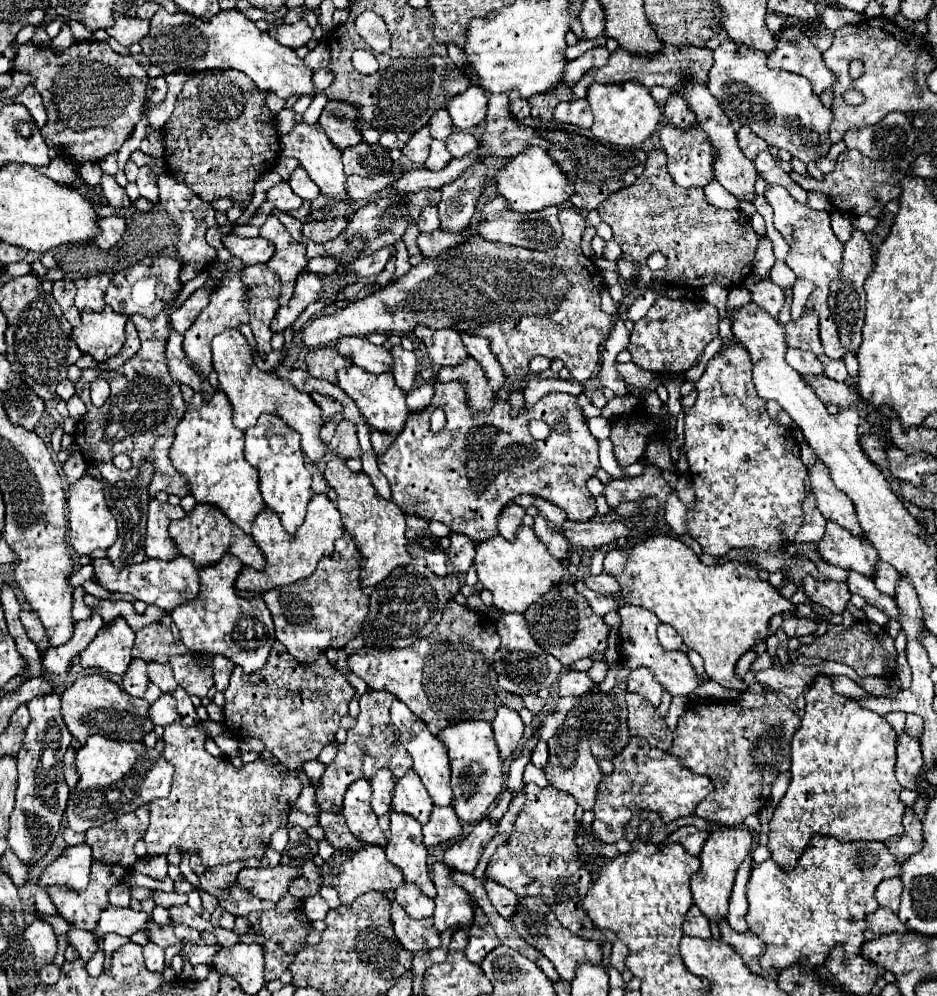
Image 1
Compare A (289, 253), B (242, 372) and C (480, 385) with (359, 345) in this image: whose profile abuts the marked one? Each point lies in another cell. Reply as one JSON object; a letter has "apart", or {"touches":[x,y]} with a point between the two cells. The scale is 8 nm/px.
{"A":"apart","B":"apart","C":"apart"}

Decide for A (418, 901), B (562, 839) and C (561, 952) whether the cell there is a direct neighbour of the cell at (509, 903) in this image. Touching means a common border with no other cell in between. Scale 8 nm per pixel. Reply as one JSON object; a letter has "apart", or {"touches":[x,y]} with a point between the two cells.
{"A":"apart","B":{"touches":[503,886]},"C":{"touches":[515,908]}}

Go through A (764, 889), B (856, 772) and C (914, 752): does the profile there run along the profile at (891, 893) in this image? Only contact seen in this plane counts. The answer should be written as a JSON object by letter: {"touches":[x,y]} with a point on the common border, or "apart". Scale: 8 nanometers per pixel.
{"A":{"touches":[877,886]},"B":"apart","C":"apart"}

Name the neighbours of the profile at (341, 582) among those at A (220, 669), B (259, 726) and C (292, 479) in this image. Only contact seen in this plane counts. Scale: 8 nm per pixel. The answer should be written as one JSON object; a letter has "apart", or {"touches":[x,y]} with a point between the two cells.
{"A":"apart","B":{"touches":[294,656]},"C":"apart"}

